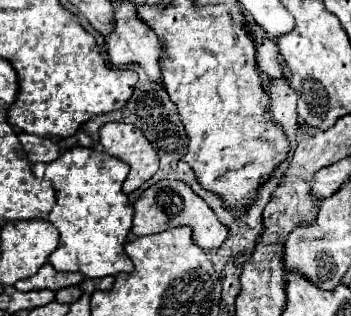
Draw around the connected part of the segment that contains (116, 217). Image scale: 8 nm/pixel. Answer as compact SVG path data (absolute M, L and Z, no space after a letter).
M84 146L64 150L54 162L32 166L34 176L38 180L50 180L56 192L56 204L48 216L60 232L60 244L48 258L56 270L80 272L86 278L132 272L134 264L124 252L134 214L128 196L122 192L122 182L128 176L128 170L128 164L122 160Z

